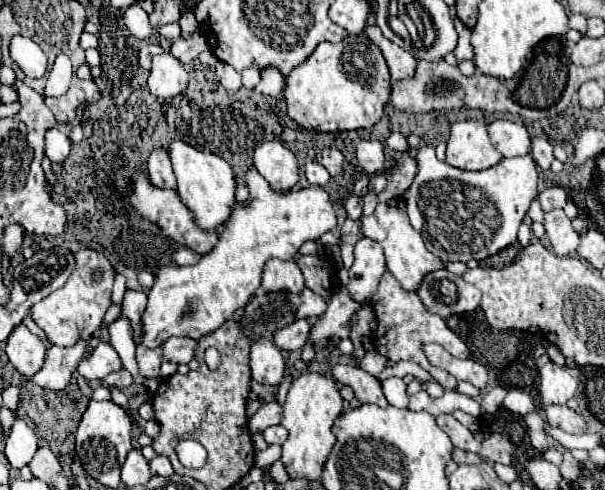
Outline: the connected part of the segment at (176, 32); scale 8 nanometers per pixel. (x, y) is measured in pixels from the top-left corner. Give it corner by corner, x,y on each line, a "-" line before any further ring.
178,22
163,25
162,27
158,28
158,31
161,36
169,39
172,42
179,39
181,36
181,29

